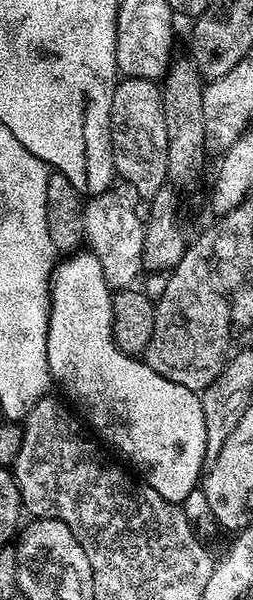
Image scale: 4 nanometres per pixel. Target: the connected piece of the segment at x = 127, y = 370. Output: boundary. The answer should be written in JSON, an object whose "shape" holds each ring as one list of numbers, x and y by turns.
{"shape":[[74,252,63,258,66,259,63,262,61,259,50,271,50,319,46,332,50,377,57,385,58,382,62,385,63,392,78,405,77,413,90,421,91,428,142,473,139,474,141,481,160,492,164,500,185,503,185,498,193,490,195,493,208,458,201,397,195,391,152,372,141,357,126,354,118,348,114,339,116,319,112,289,105,282,100,260,89,252]]}

